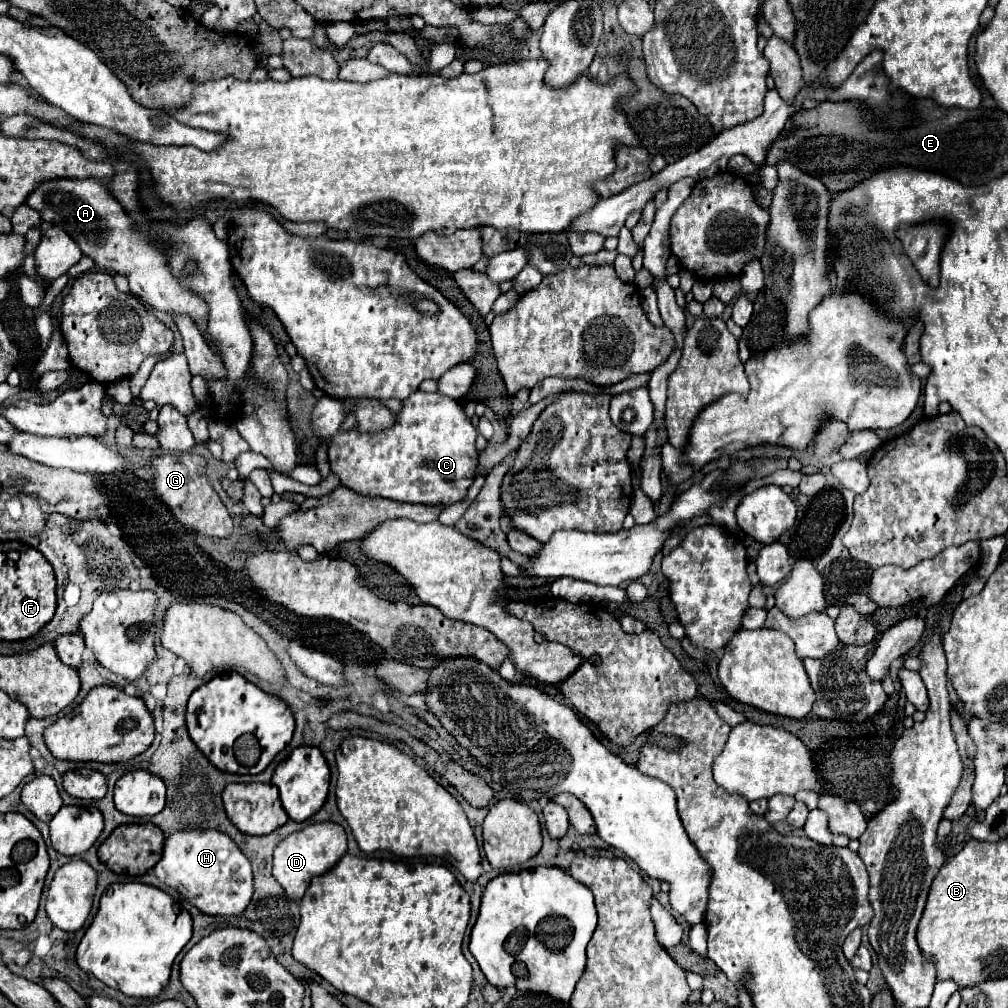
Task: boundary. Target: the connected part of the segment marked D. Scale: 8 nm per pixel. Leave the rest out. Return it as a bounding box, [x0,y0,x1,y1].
[274,823,346,899]

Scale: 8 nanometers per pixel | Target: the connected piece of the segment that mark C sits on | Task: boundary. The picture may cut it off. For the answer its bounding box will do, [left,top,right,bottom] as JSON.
[310,391,478,507]

